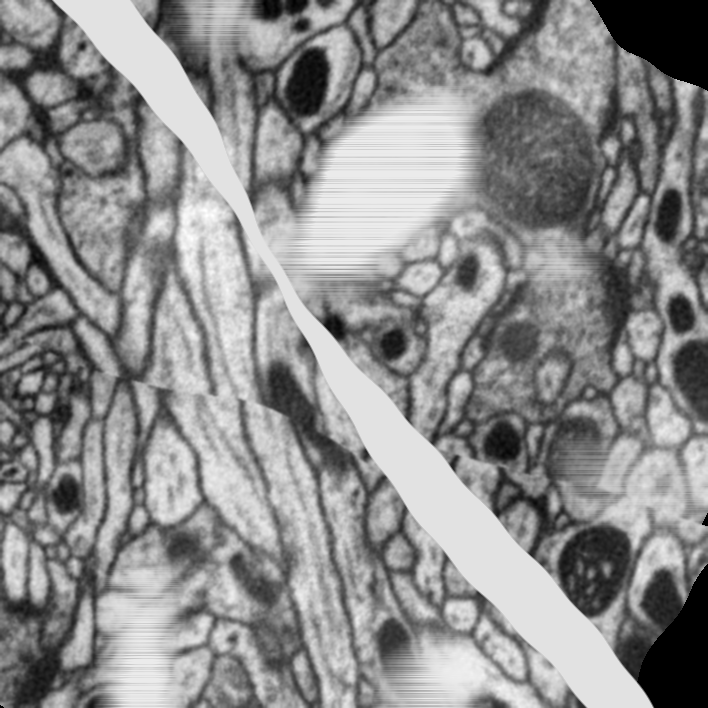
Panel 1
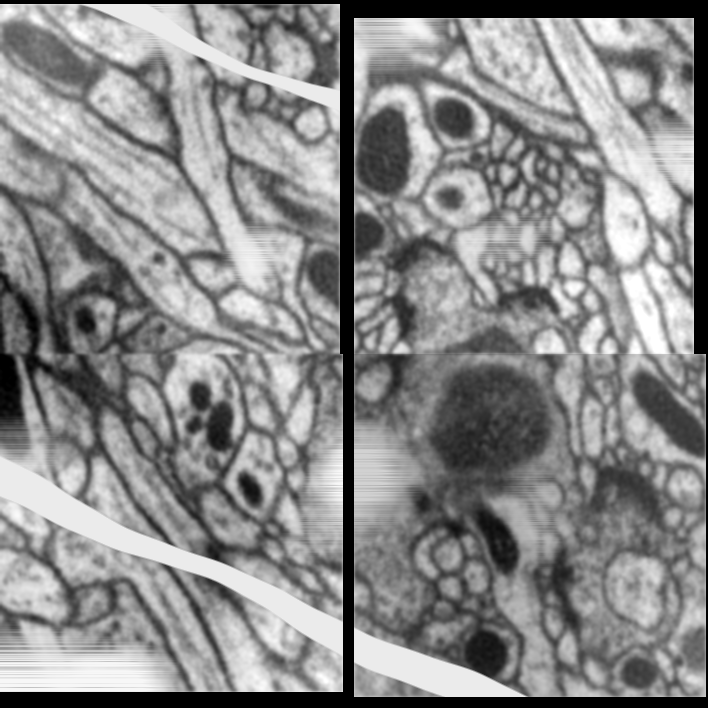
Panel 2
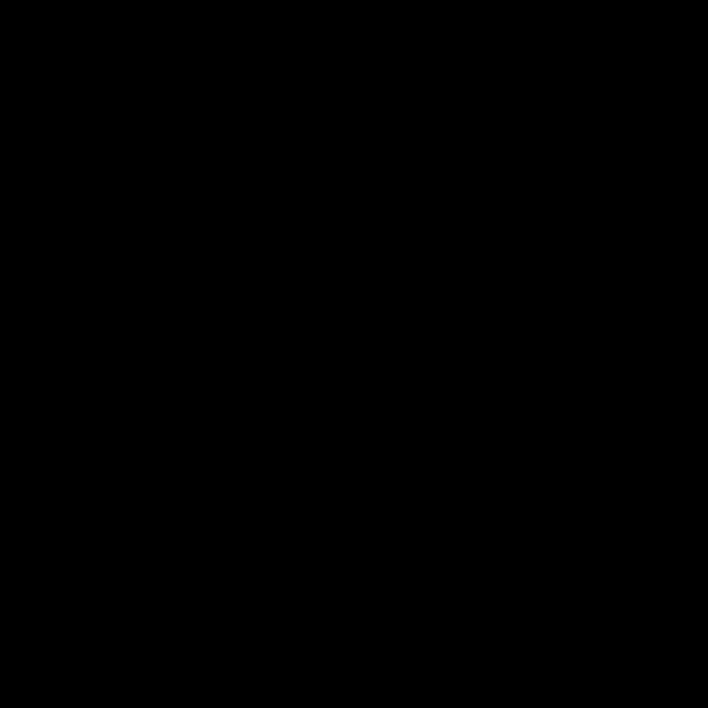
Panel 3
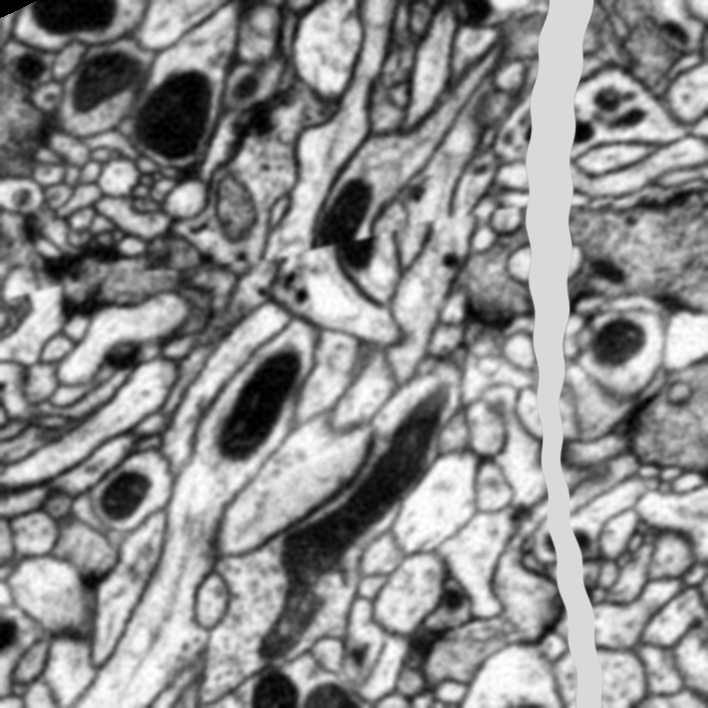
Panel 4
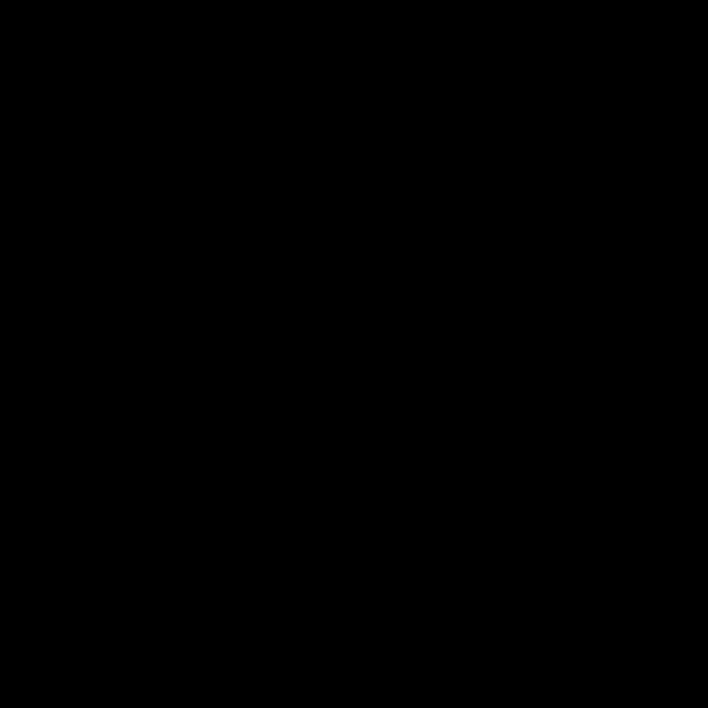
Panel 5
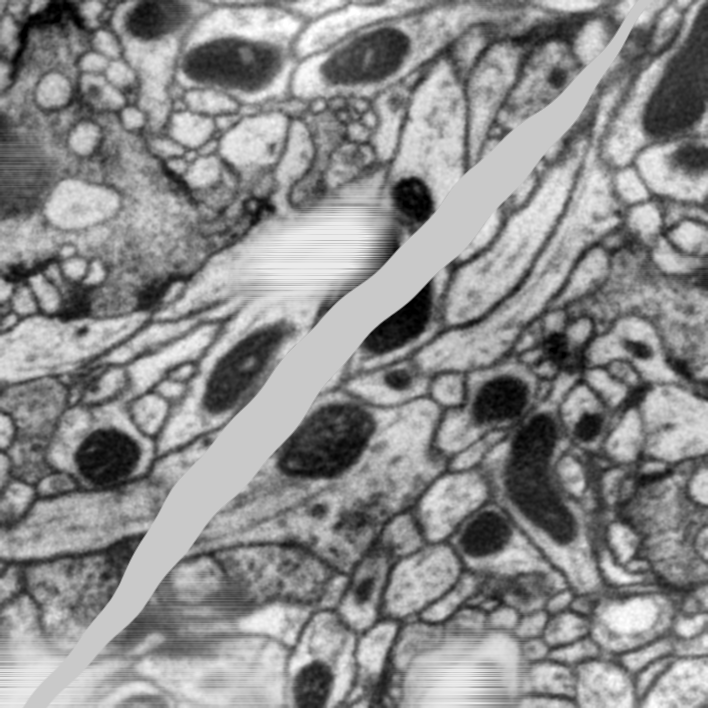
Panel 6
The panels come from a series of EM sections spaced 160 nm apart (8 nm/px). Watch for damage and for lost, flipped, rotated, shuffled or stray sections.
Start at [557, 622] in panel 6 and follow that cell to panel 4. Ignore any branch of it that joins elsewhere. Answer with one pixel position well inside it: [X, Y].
[632, 578]

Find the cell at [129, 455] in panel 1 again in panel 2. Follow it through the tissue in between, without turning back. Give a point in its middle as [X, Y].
[684, 323]

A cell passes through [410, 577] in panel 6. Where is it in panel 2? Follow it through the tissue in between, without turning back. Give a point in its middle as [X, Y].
[292, 63]

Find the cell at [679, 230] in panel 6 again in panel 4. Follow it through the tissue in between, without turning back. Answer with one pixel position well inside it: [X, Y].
[606, 159]

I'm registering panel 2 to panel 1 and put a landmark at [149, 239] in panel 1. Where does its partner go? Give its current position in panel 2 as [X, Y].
[567, 41]

